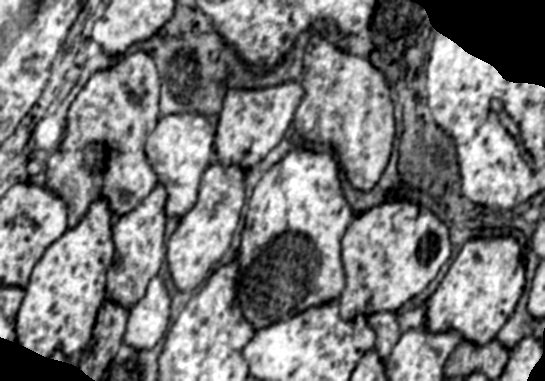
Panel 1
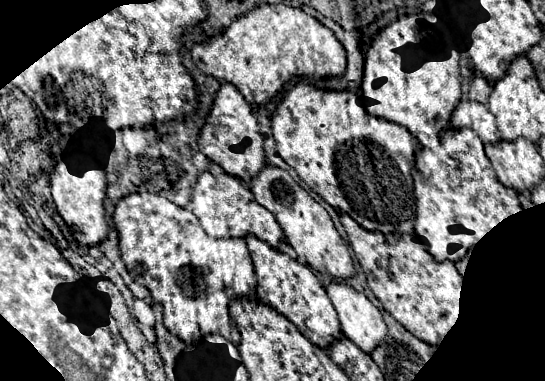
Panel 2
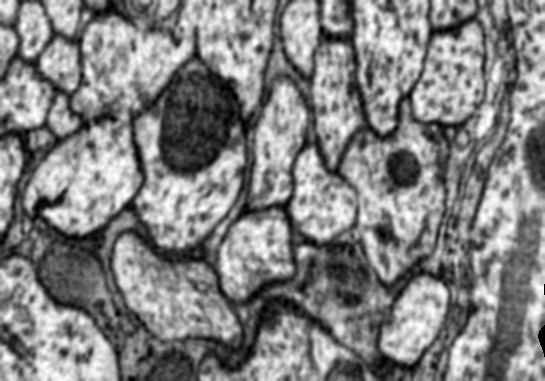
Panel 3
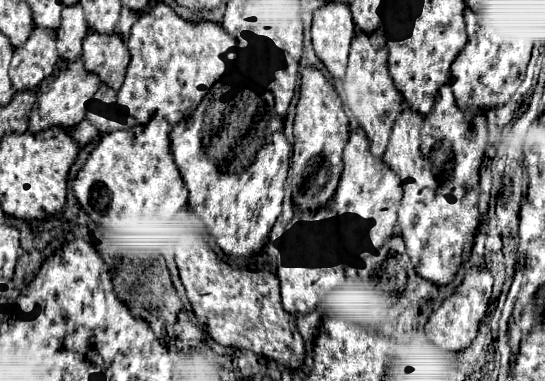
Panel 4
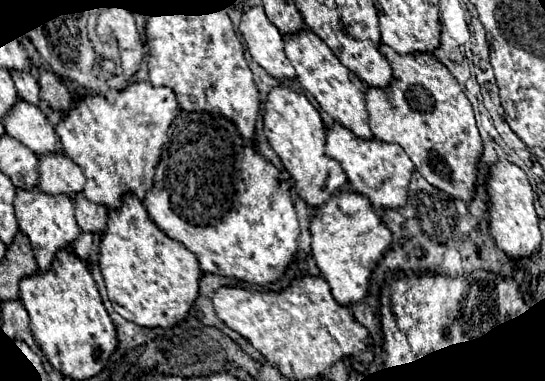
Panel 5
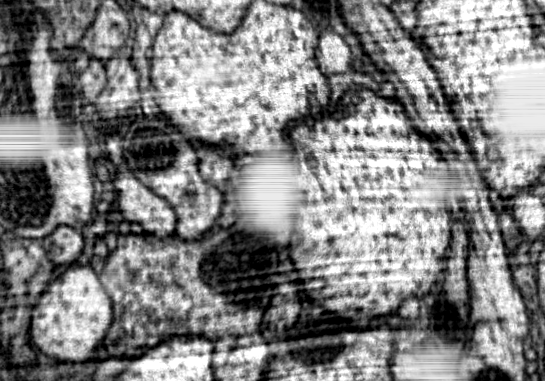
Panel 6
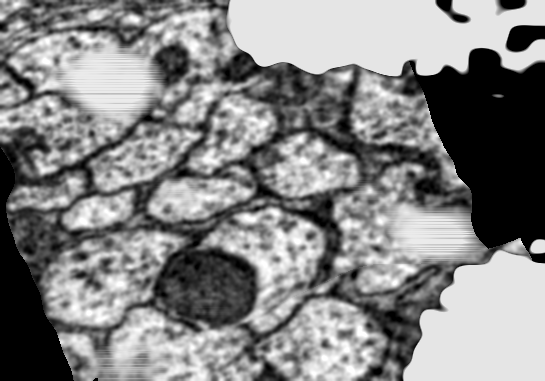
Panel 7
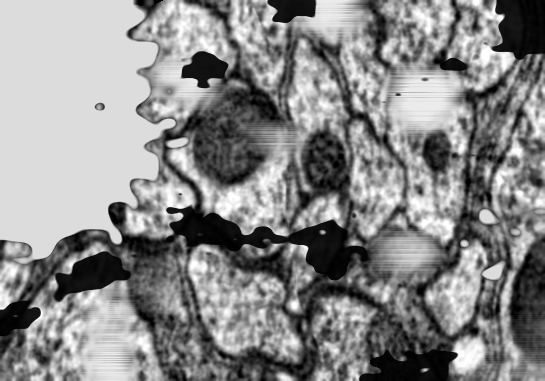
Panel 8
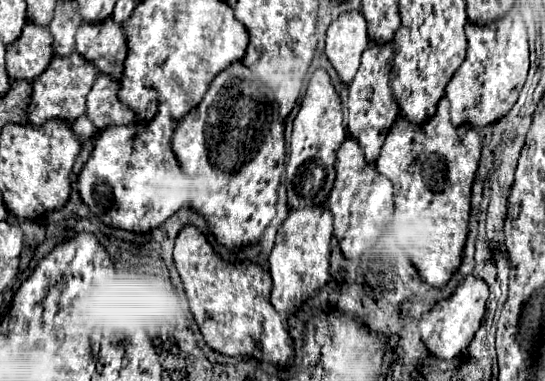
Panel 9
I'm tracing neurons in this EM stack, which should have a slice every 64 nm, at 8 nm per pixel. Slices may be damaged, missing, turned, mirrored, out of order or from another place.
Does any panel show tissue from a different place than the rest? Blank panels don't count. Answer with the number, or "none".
6

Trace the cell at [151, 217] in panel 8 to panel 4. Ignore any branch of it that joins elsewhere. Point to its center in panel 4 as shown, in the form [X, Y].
[131, 187]

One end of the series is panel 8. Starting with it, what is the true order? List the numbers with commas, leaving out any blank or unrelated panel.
8, 9, 4, 2, 1, 3, 5, 7

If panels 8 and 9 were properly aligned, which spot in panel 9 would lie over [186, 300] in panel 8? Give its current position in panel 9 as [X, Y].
[177, 288]

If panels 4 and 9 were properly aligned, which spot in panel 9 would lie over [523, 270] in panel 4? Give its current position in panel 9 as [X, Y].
[518, 284]

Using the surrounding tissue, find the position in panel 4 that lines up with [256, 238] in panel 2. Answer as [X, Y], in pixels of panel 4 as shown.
[369, 156]

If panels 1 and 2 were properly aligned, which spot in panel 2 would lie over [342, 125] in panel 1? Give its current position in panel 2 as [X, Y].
[279, 57]

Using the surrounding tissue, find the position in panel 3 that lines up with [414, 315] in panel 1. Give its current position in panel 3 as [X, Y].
[37, 139]

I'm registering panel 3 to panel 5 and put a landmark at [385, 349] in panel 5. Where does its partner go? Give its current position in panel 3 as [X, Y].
[250, 357]

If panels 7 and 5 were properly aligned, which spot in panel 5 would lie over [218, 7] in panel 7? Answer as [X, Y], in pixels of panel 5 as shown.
[481, 134]

